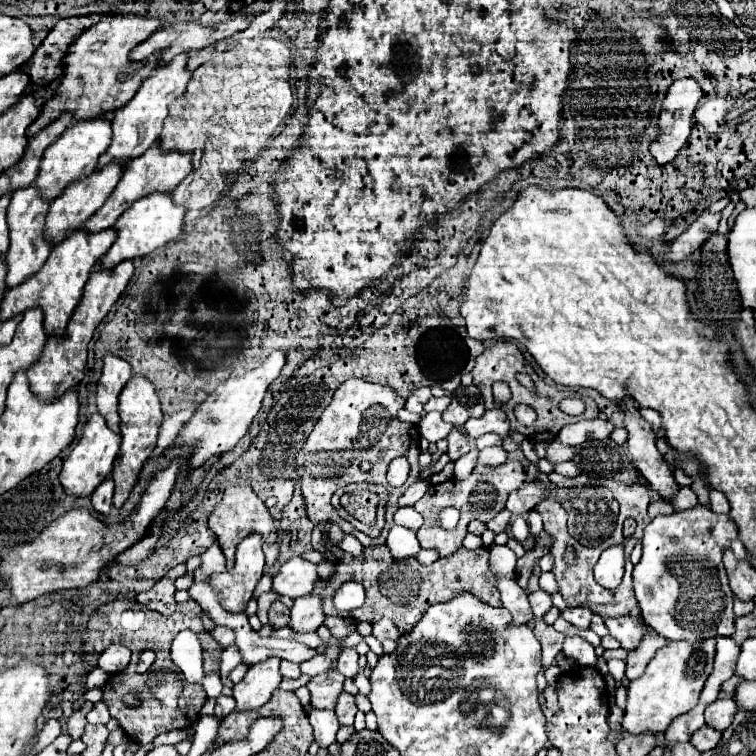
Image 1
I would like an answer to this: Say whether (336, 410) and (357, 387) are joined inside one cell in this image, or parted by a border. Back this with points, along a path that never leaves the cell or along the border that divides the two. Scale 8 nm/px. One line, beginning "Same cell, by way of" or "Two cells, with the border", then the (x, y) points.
Same cell, by way of (351, 398)

